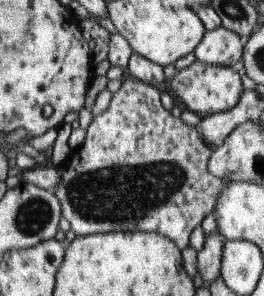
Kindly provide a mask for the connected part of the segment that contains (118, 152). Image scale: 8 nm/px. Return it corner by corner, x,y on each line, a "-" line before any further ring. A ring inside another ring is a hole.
135,77
122,82
119,90
112,94
111,102
104,111
101,115
95,116
89,124
84,143
78,149
72,150
64,164
59,166
60,181
53,193
59,199
63,218
70,222
71,230
79,236
114,232
158,232
169,237
181,250
189,247
192,230
203,222
209,212
214,210
221,191
231,182
230,178
219,178
209,172
208,162
214,147
204,141
197,127
186,124
180,118
175,118
161,105
161,94
155,85
147,84

